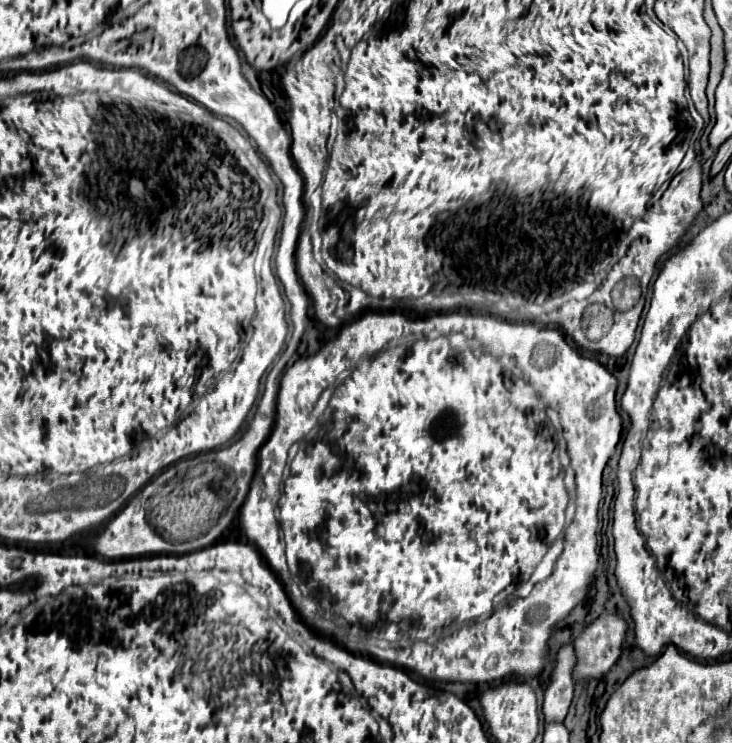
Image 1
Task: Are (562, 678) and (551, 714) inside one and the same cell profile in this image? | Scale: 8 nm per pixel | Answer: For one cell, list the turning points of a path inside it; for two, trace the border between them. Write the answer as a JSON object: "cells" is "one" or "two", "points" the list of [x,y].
{"cells":"one","points":[[550,696]]}

